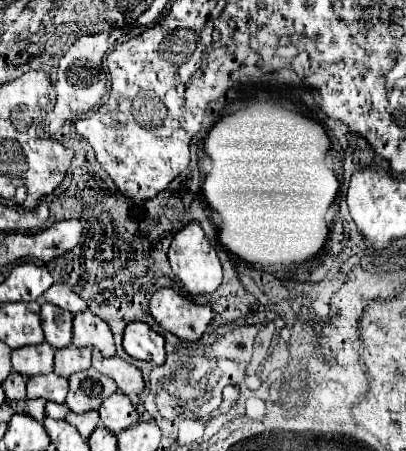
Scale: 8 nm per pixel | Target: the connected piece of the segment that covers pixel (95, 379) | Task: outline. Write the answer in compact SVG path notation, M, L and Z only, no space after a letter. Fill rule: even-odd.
M95 368L85 372L77 372L69 378L69 394L67 406L71 412L83 414L89 410L99 410L101 402L117 392L117 384L111 378L105 378Z

